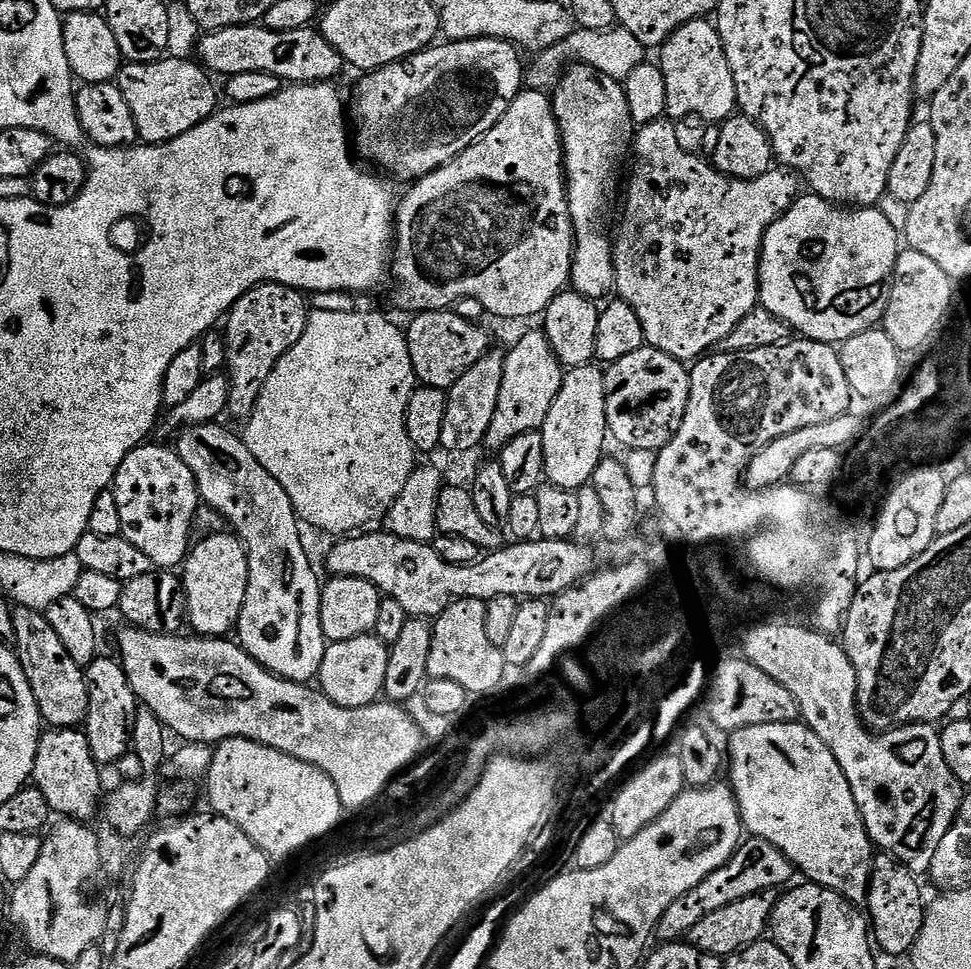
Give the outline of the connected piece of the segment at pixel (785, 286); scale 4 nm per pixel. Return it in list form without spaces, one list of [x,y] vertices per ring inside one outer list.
[[[815,194],[797,195],[796,201],[782,213],[778,219],[766,230],[764,242],[760,245],[760,298],[759,307],[770,310],[774,318],[782,318],[792,327],[793,333],[799,334],[805,340],[817,340],[823,344],[839,346],[844,341],[854,338],[854,334],[862,334],[870,328],[877,327],[883,321],[884,311],[888,305],[888,286],[892,283],[892,271],[896,265],[896,258],[902,251],[900,236],[892,225],[892,220],[879,207],[853,208],[837,206],[830,200],[823,200]]]

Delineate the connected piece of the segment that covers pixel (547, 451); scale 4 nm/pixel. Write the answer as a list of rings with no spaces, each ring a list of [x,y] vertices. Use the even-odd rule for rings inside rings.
[[[590,363],[565,371],[558,398],[554,398],[550,414],[546,414],[546,422],[539,429],[547,483],[575,492],[591,481],[594,466],[598,466],[598,462],[606,455],[604,439],[607,441],[610,436],[606,418],[604,372],[596,367],[595,363]]]

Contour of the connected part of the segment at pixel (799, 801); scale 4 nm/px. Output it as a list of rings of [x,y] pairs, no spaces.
[[[803,722],[794,724],[767,724],[766,726],[746,726],[737,732],[731,733],[729,744],[726,744],[726,776],[730,781],[733,794],[736,796],[738,810],[740,811],[741,822],[749,837],[770,842],[770,846],[778,846],[786,858],[790,858],[793,869],[800,872],[811,883],[834,890],[842,899],[848,900],[851,904],[864,906],[868,903],[868,887],[872,877],[872,862],[874,859],[874,845],[868,836],[866,826],[862,822],[862,814],[858,810],[858,802],[854,802],[854,794],[850,790],[850,782],[846,782],[846,774],[842,774],[842,766],[834,758],[832,751],[825,746],[822,738],[808,729]]]

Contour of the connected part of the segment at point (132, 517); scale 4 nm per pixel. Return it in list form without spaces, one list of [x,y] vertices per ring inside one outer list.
[[[141,443],[122,462],[116,471],[116,479],[111,487],[114,516],[118,521],[119,535],[125,536],[150,562],[160,570],[176,570],[183,565],[189,551],[192,536],[192,519],[196,516],[196,507],[201,507],[200,490],[196,486],[196,479],[182,462],[179,451],[175,447],[163,448],[160,444]]]

